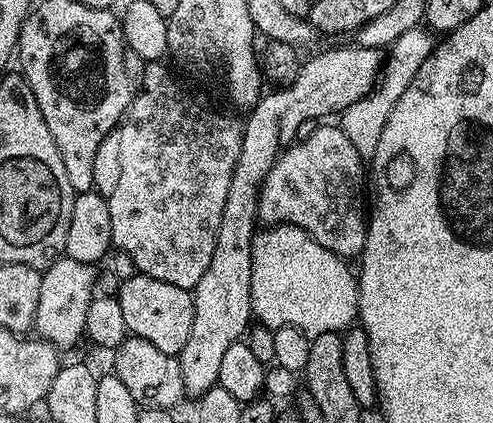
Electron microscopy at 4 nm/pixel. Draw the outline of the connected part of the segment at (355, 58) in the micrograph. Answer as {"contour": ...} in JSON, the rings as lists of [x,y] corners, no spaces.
{"contour":[[[355,43],[340,45],[337,49],[324,49],[313,55],[309,61],[305,60],[296,72],[289,85],[273,88],[273,93],[265,92],[260,100],[252,106],[250,112],[243,118],[244,134],[240,144],[238,163],[232,172],[230,187],[226,195],[226,203],[222,207],[221,223],[218,225],[217,241],[209,266],[205,274],[199,279],[196,287],[191,290],[194,303],[194,327],[190,327],[190,339],[186,339],[186,347],[178,354],[182,369],[185,394],[199,399],[203,393],[213,389],[218,383],[218,370],[222,368],[222,354],[230,343],[241,340],[253,320],[252,300],[250,299],[250,259],[252,258],[252,239],[258,232],[258,199],[260,198],[260,184],[266,179],[270,167],[285,148],[297,140],[301,132],[303,121],[319,122],[333,115],[344,112],[350,103],[358,103],[366,94],[376,88],[381,76],[385,54],[378,49],[371,49]]]}

